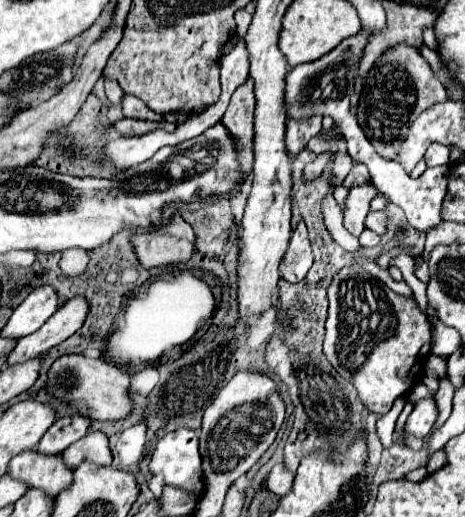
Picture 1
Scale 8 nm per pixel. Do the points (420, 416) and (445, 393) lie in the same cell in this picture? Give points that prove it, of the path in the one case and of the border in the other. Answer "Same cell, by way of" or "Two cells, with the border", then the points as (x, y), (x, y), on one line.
Two cells, with the border (434, 396), (439, 410), (439, 416), (437, 417), (437, 422), (435, 423), (434, 428)

